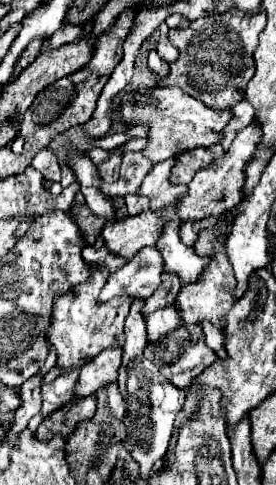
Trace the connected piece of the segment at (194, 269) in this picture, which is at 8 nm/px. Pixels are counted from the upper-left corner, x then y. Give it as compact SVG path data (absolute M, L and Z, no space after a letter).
M167 213L167 229L159 239L157 249L163 255L163 269L179 275L183 283L195 281L195 277L203 271L203 265L207 265L207 257L199 257L193 247L181 243L179 221L175 221L171 213Z

